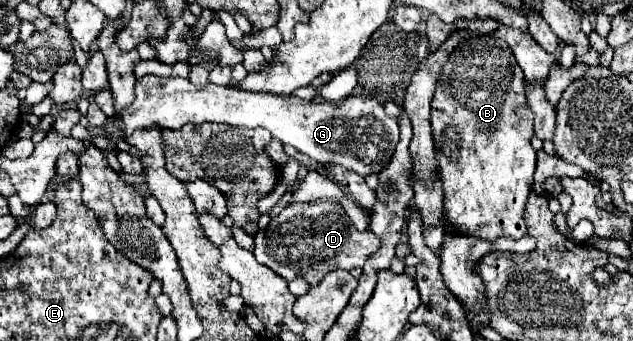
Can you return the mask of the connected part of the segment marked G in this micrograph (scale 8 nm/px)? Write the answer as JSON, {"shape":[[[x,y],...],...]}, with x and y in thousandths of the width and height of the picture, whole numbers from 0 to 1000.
{"shape":[[[231,220],[215,243],[215,290],[209,308],[202,308],[193,326],[193,349],[199,355],[199,384],[190,378],[190,349],[177,343],[167,355],[167,367],[161,372],[139,372],[139,390],[145,402],[155,396],[167,396],[167,384],[177,390],[174,413],[183,419],[186,402],[199,402],[205,396],[212,378],[218,372],[237,372],[237,367],[253,367],[256,378],[284,378],[294,361],[306,361],[306,367],[319,367],[325,355],[338,355],[338,361],[357,361],[357,367],[370,367],[370,372],[417,372],[430,390],[433,408],[439,408],[449,425],[461,425],[468,431],[474,449],[483,449],[487,460],[493,460],[496,472],[509,472],[509,478],[528,478],[528,484],[540,484],[553,501],[562,501],[566,513],[585,513],[585,507],[600,507],[613,490],[619,449],[626,437],[629,402],[632,402],[632,378],[629,361],[622,349],[616,349],[603,314],[603,302],[597,302],[588,284],[547,284],[534,302],[518,302],[518,296],[480,296],[471,290],[464,279],[427,279],[427,273],[395,273],[395,267],[382,267],[382,261],[367,261],[367,255],[348,255],[338,243],[325,243],[325,249],[306,249],[297,232],[284,232],[284,226],[243,226],[243,220]]]}

